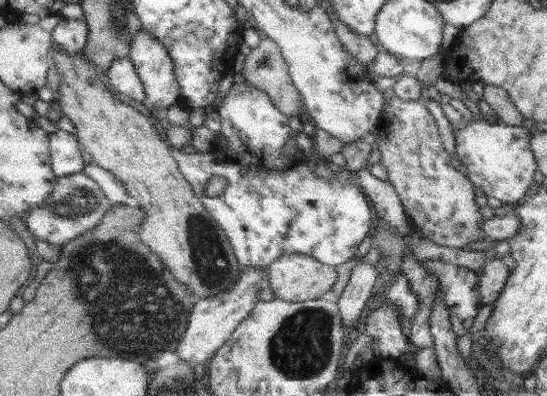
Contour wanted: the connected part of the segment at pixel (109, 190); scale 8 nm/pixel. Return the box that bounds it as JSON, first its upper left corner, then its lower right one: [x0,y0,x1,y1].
[83,162,141,207]

